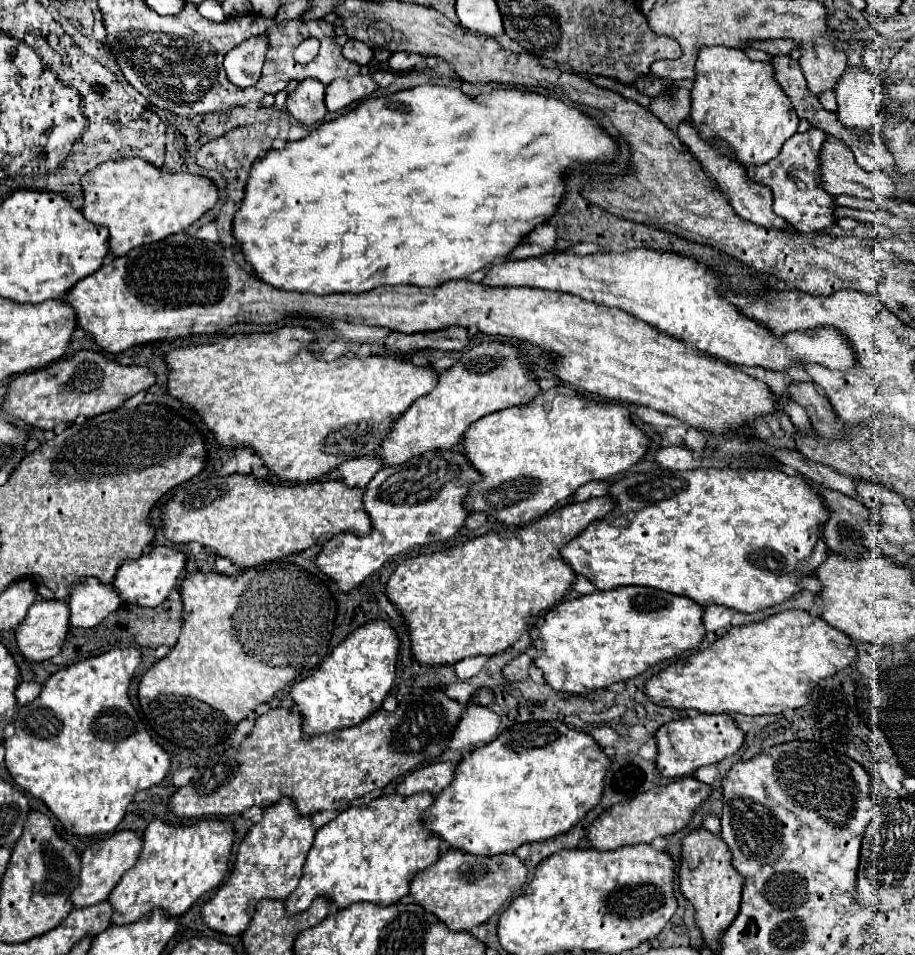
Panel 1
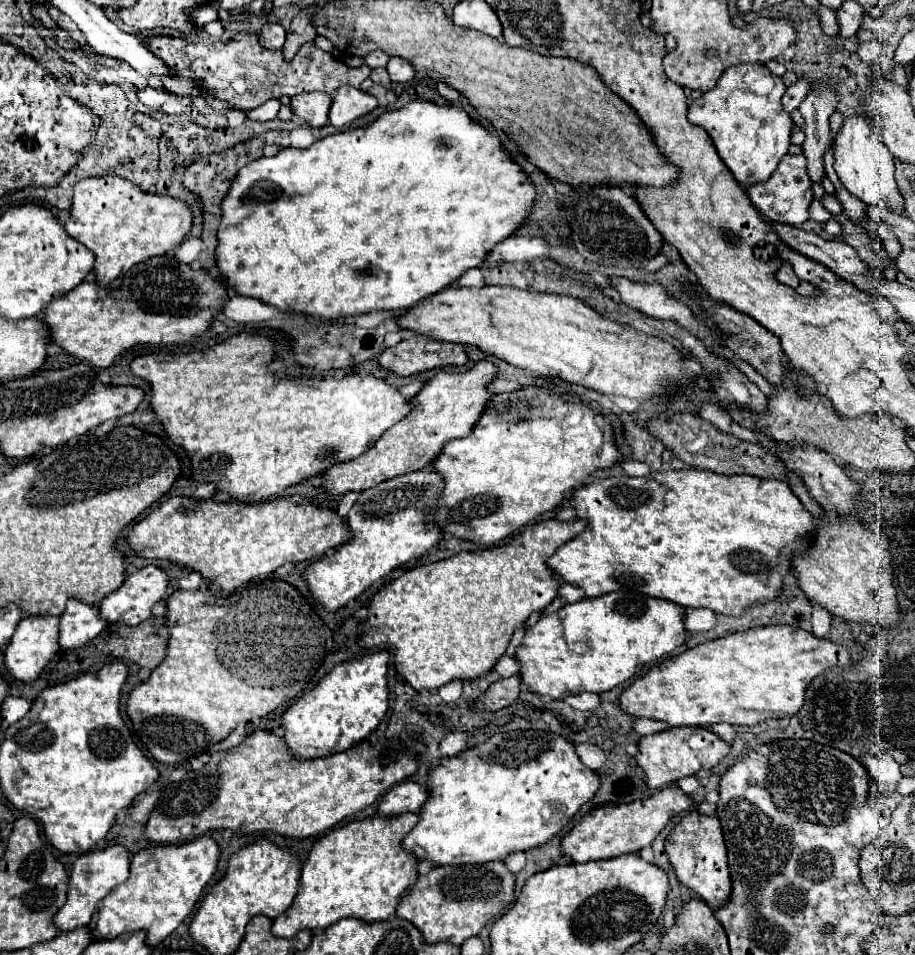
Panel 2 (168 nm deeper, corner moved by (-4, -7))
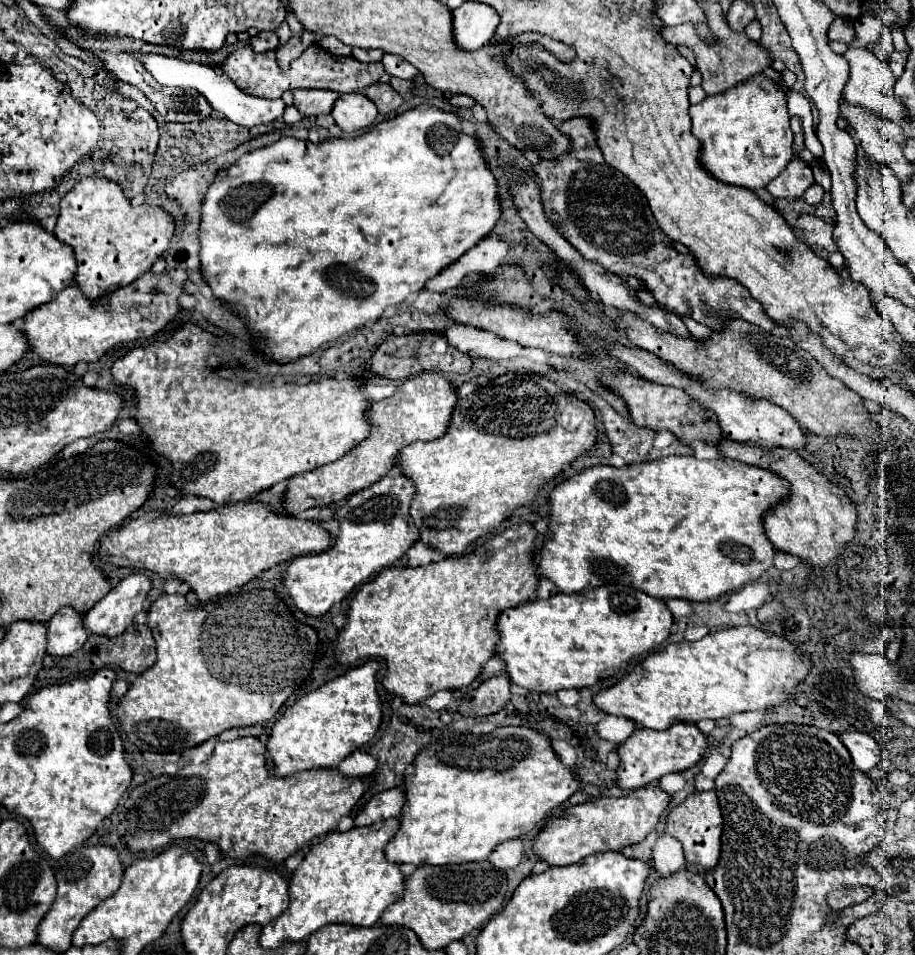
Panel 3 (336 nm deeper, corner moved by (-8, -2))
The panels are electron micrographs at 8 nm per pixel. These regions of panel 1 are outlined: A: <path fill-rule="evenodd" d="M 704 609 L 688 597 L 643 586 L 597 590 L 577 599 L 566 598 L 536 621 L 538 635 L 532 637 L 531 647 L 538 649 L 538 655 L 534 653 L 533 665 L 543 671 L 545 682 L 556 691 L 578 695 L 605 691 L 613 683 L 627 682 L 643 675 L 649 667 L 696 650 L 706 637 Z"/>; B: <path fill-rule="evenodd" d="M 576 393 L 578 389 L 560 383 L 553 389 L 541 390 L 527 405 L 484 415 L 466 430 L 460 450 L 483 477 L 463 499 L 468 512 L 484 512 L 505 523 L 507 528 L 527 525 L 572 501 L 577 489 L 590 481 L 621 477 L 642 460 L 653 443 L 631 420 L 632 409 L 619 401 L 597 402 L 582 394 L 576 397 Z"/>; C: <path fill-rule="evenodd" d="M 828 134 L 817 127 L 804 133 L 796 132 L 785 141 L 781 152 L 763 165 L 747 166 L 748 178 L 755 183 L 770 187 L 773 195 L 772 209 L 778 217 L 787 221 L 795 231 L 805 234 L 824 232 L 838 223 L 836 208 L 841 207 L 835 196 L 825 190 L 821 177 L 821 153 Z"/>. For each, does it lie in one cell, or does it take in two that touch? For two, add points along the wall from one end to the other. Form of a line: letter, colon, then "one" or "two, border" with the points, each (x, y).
A: one
B: one
C: one

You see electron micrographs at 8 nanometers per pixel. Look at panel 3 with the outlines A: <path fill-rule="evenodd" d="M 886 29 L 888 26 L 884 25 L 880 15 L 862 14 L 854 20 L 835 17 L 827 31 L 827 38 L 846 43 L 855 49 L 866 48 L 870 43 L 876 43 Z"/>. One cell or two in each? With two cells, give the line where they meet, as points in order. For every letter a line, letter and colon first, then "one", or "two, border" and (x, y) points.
A: two, border (853, 20), (855, 40), (851, 45)

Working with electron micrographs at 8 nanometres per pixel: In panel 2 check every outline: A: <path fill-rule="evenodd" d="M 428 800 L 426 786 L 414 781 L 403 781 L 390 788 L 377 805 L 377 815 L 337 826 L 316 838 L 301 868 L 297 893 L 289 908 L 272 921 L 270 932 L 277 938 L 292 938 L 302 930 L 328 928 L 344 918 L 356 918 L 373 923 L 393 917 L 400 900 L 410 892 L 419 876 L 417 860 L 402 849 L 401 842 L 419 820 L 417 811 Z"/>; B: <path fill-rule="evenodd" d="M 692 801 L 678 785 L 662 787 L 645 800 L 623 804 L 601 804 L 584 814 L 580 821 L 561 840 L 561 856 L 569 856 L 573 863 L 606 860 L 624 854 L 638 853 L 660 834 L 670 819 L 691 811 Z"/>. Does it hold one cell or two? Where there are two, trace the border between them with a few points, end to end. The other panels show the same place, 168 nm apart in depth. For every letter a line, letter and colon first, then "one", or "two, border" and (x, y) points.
A: two, border (416, 812), (406, 811), (398, 815), (377, 815)
B: one

